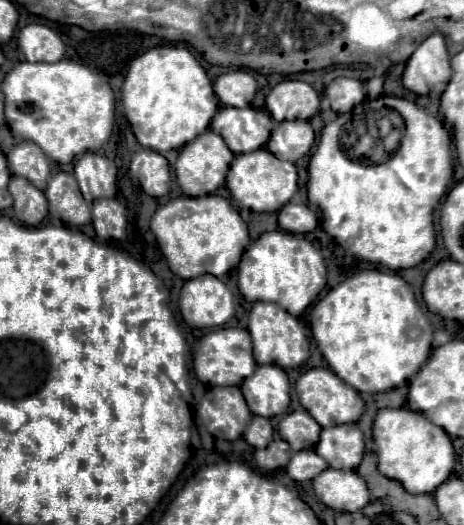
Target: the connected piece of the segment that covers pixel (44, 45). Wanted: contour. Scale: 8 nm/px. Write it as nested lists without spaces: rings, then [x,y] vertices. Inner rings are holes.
[[[32,23],[18,33],[18,49],[26,55],[27,61],[62,61],[64,43],[62,39],[46,25]]]

